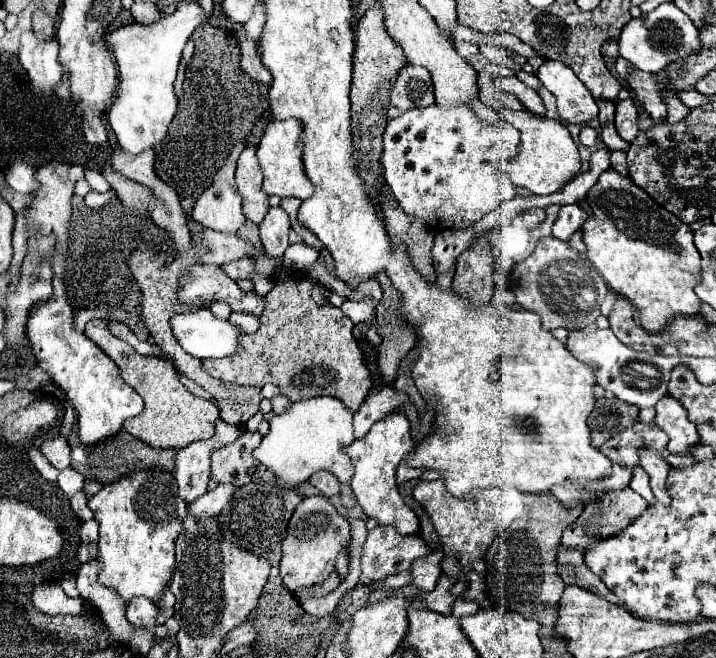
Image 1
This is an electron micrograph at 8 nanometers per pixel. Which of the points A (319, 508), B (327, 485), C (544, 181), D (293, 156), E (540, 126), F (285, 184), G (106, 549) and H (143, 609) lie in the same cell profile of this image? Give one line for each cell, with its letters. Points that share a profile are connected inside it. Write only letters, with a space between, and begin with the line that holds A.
A
B
C E
D F
G
H

